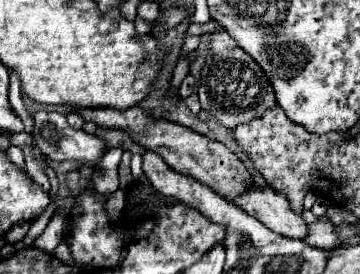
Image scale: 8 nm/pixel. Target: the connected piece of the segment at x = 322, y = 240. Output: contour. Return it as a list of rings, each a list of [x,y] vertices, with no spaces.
[[[317,221],[309,225],[309,237],[305,239],[309,245],[319,249],[333,249],[339,245],[339,239],[335,235],[335,225],[329,221]]]

